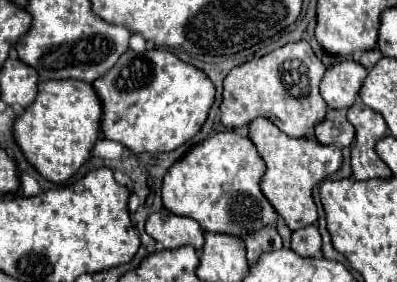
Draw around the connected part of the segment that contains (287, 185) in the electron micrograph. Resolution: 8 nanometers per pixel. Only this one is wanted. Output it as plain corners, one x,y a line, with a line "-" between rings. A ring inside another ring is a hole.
253,119
249,125
249,139
265,159
265,175
261,179
261,191
273,203
277,215
287,223
291,231
317,223
317,207
311,197
315,183
333,175
341,167
341,149
335,145
321,145
313,135
295,139
285,135
269,119

